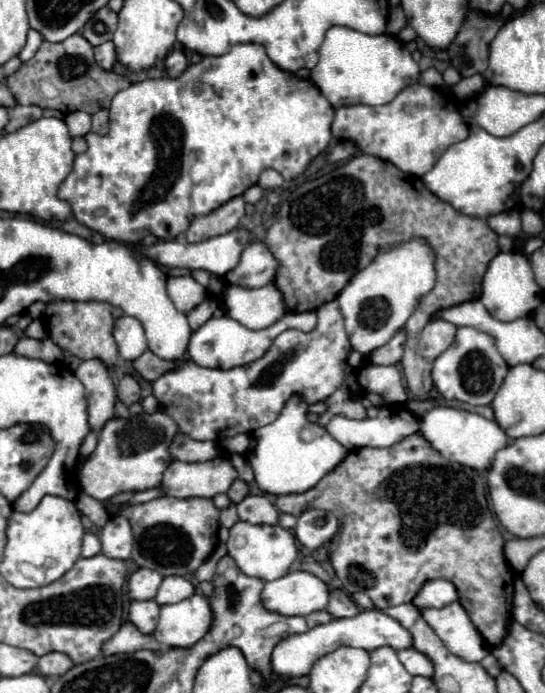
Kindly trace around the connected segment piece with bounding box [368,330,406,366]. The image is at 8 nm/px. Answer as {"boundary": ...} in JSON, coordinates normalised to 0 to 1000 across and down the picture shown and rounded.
{"boundary":[[[734,476],[712,496],[705,496],[705,499],[694,502],[694,505],[686,505],[675,519],[679,519],[683,525],[701,525],[701,528],[727,525],[727,522],[738,517],[741,494],[745,494],[745,479]]]}

